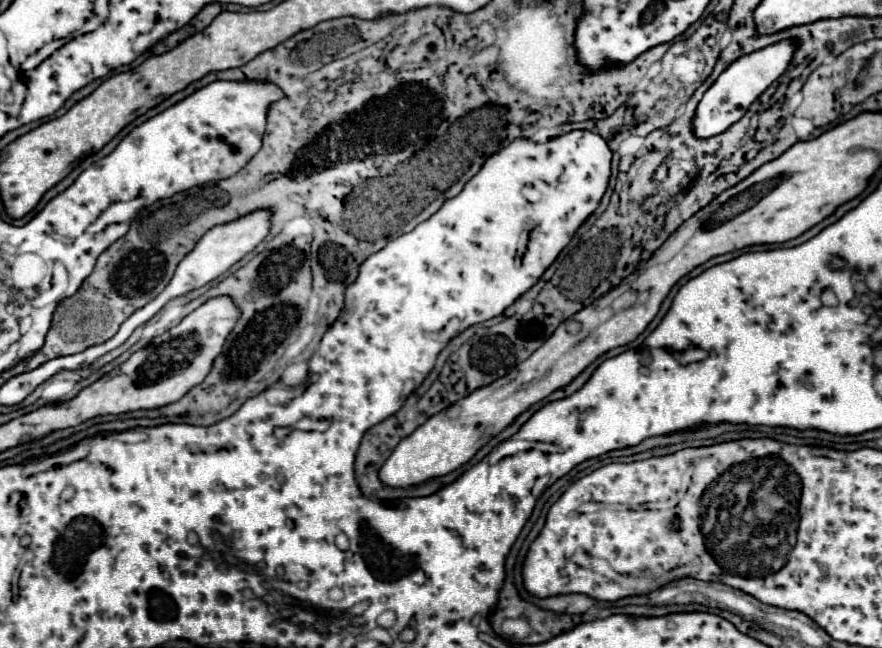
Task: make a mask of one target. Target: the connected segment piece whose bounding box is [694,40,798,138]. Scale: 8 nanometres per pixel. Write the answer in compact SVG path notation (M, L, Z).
M780 40L778 44L770 44L758 52L734 60L734 64L730 64L704 92L694 118L694 134L700 138L710 138L738 122L746 114L750 104L790 66L790 60L794 58L794 48L798 48L794 40Z

